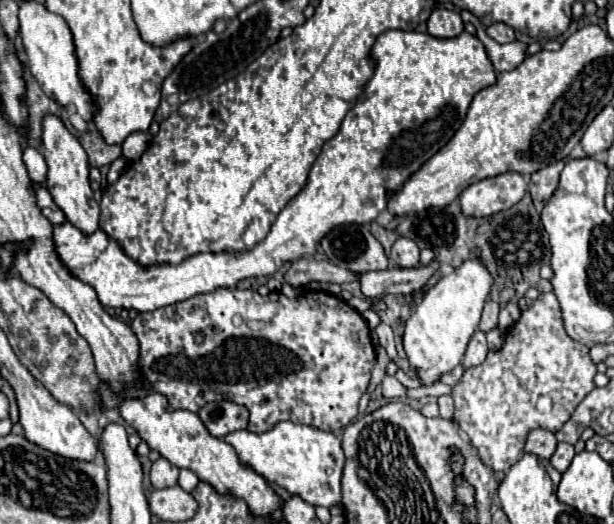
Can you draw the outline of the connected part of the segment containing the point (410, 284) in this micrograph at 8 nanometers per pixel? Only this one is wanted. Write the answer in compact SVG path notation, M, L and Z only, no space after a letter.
M438 259L418 265L418 267L394 267L384 271L370 271L362 273L360 287L364 297L378 299L384 295L408 295L416 289L420 289L436 271L440 269Z

